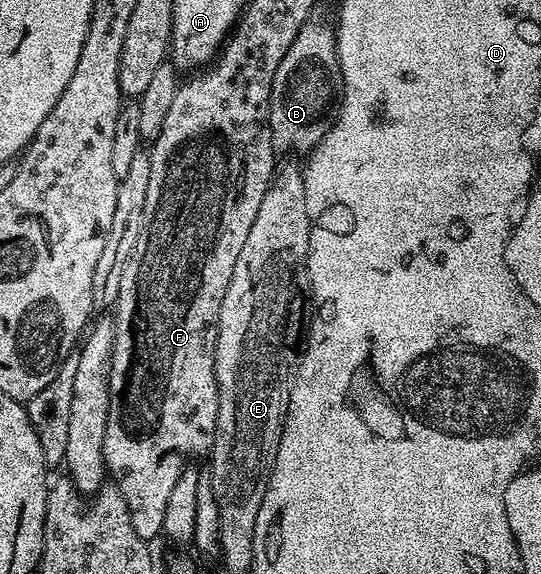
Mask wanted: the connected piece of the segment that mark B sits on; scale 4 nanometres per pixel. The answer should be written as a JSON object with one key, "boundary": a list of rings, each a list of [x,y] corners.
{"boundary":[[[311,20],[300,28],[292,48],[276,68],[270,93],[270,138],[275,151],[299,150],[309,155],[320,144],[338,116],[342,100],[342,73],[336,48],[336,30],[326,22]]]}

